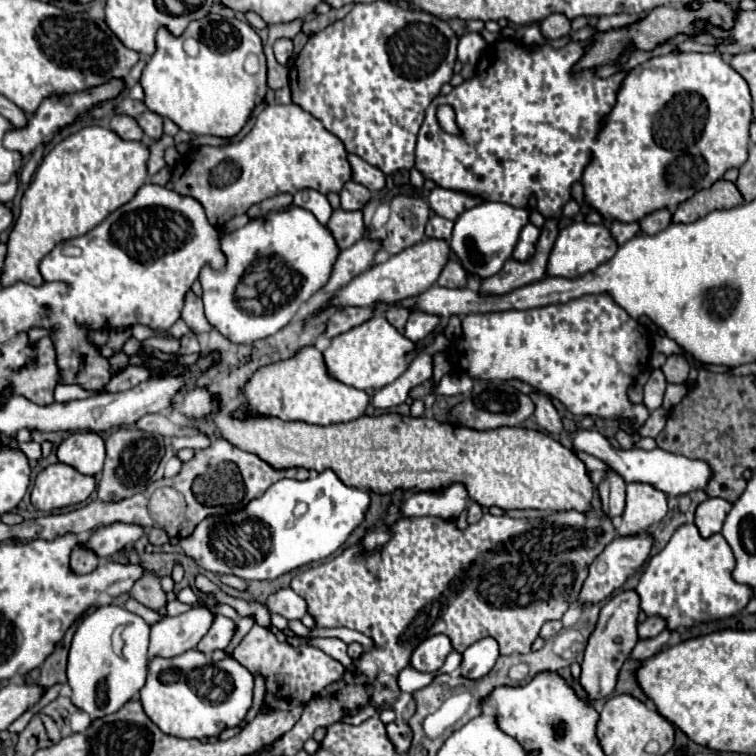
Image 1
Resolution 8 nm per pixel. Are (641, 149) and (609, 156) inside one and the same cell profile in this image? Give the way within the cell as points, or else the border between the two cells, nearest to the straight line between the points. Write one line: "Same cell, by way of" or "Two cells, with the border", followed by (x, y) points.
Same cell, by way of (625, 160)

